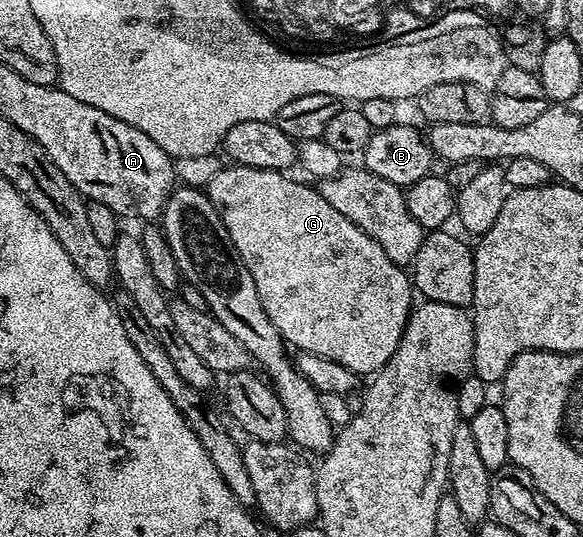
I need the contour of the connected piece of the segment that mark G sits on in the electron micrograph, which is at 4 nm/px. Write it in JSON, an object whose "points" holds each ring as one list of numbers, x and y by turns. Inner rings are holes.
{"points":[[227,164,224,165,221,172,217,172,217,176,213,176,213,180,209,180,205,193,207,199,213,204,213,208,218,212,225,232,229,232,229,240,233,244,233,248,237,248,245,268,249,268,249,276,253,276,253,284,257,284,257,296,261,296,261,304,265,308,265,312,269,312,269,320,273,320,273,328,277,328,277,332,283,337,283,341,287,343,288,347,295,349,296,346,296,351,304,354,316,354,322,358,333,360,337,364,349,368,357,376,374,375,382,370,384,364,397,352,403,330,407,327,407,319,411,317,413,309,412,279,404,267,395,265,389,260,389,256,385,256,385,252,381,248,381,244,377,244,377,240,370,238,360,226,353,224,348,218,341,216,341,212,337,212,337,208,333,208,333,204,329,204,329,200,320,196,314,185,306,186,303,182,294,182,293,179,287,177,291,176,277,170,262,170,261,168]]}

